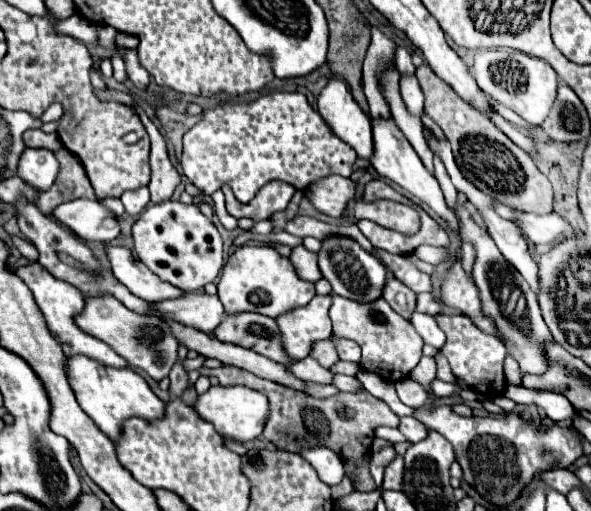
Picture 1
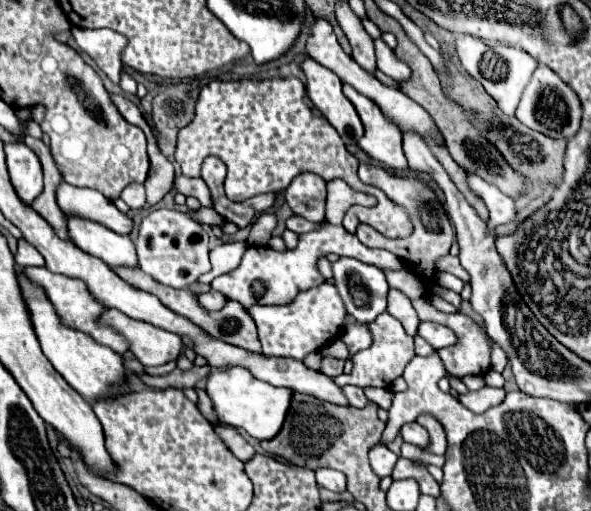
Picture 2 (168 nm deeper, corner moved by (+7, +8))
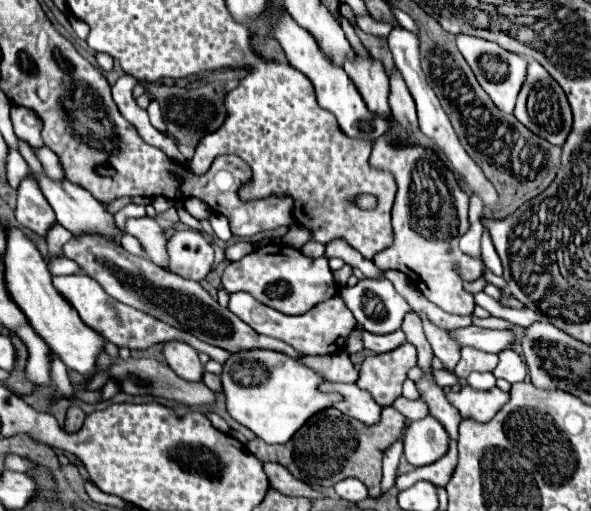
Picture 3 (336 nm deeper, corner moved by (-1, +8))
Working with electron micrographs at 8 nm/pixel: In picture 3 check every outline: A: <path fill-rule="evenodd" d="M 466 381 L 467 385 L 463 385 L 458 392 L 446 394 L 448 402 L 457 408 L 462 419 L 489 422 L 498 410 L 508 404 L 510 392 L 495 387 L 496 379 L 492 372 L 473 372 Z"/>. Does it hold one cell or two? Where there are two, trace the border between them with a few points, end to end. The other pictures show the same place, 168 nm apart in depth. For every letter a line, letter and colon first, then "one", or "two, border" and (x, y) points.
A: two, border (467, 385), (480, 390), (494, 387)

